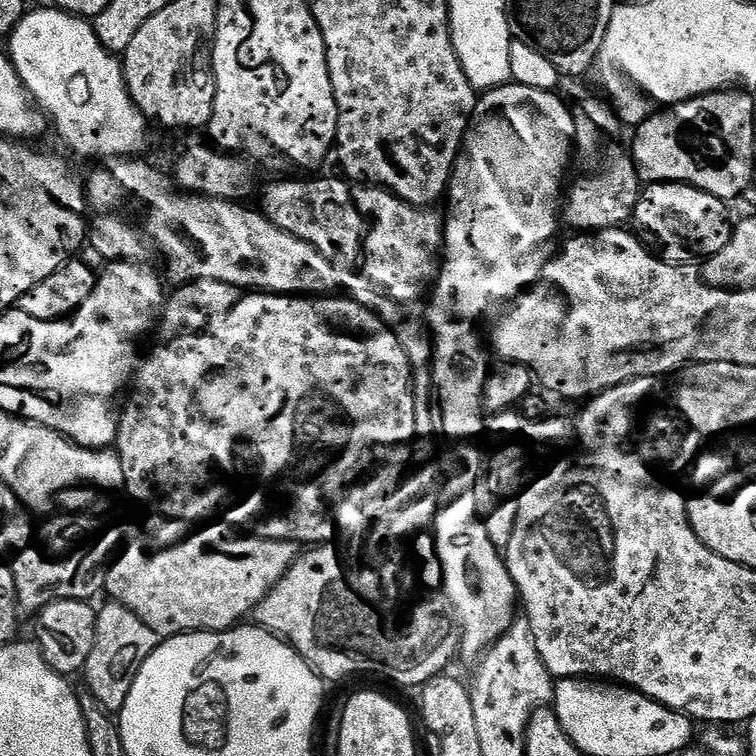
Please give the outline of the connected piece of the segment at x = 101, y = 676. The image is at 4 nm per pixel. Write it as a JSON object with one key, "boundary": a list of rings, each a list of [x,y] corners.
{"boundary":[[[108,602],[96,613],[96,637],[94,650],[90,650],[90,658],[82,673],[88,679],[87,691],[99,702],[100,707],[109,714],[118,714],[130,694],[130,686],[134,686],[134,678],[138,670],[150,658],[156,648],[158,637],[142,618],[138,618],[128,608],[115,602]]]}

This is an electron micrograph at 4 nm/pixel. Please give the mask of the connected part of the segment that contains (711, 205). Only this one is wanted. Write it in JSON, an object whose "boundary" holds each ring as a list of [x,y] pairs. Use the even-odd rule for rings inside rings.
{"boundary":[[[648,184],[641,191],[636,209],[632,212],[635,235],[645,248],[651,250],[668,264],[690,264],[718,254],[726,242],[730,242],[734,220],[728,217],[729,205],[718,197],[693,188],[690,184]]]}

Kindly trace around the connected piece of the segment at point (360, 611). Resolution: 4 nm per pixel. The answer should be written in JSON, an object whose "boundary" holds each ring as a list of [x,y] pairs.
{"boundary":[[[316,546],[311,550],[305,551],[308,552],[305,556],[304,553],[299,555],[286,575],[272,588],[268,597],[256,607],[254,613],[255,623],[263,628],[264,631],[269,632],[272,636],[277,636],[285,644],[290,645],[316,671],[317,676],[328,682],[331,682],[331,680],[344,680],[347,676],[360,676],[363,672],[369,672],[372,676],[381,676],[384,680],[393,680],[394,683],[401,684],[404,688],[412,688],[415,684],[423,686],[429,680],[434,679],[435,676],[441,675],[447,669],[444,667],[452,659],[457,659],[460,646],[458,616],[447,595],[443,591],[428,587],[427,584],[417,579],[411,571],[401,567],[399,563],[375,564],[372,560],[359,560],[358,557],[351,556],[350,553],[343,552],[342,549],[336,547],[340,546]]]}

